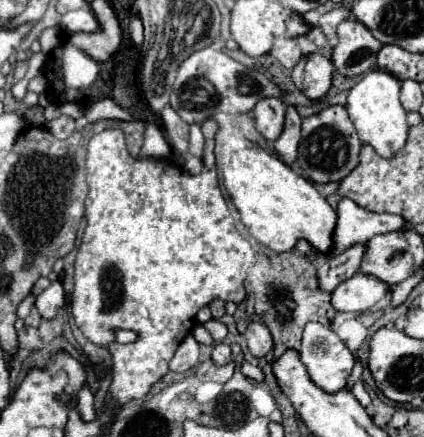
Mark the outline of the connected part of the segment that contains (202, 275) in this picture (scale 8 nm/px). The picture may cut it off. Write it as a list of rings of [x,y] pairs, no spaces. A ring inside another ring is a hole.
[[[206,119],[202,123],[202,133],[206,139],[206,147],[204,147],[204,167],[202,173],[198,175],[188,175],[184,173],[180,167],[176,167],[174,163],[170,163],[168,159],[142,159],[142,157],[132,157],[126,151],[126,137],[122,129],[104,129],[102,133],[94,135],[88,143],[88,153],[86,153],[86,181],[88,181],[88,195],[86,195],[86,229],[84,229],[84,237],[82,237],[82,245],[78,247],[78,255],[74,261],[74,293],[72,293],[72,315],[76,325],[80,327],[80,331],[96,345],[106,345],[110,349],[112,355],[112,385],[110,385],[110,399],[114,403],[114,407],[120,407],[132,399],[144,397],[150,389],[152,383],[156,383],[160,377],[164,377],[168,373],[168,363],[174,357],[176,347],[180,345],[180,341],[192,331],[194,323],[196,323],[196,313],[206,307],[210,301],[214,299],[222,299],[222,301],[234,301],[236,305],[242,303],[246,299],[246,289],[244,289],[244,279],[248,269],[256,263],[256,251],[252,249],[252,245],[236,231],[234,221],[230,217],[226,199],[222,197],[222,191],[218,187],[218,175],[216,175],[216,159],[214,159],[214,135],[218,131],[218,123],[214,119]],[[116,329],[134,329],[140,333],[136,343],[128,343],[128,345],[120,345],[114,341],[114,331]]]

